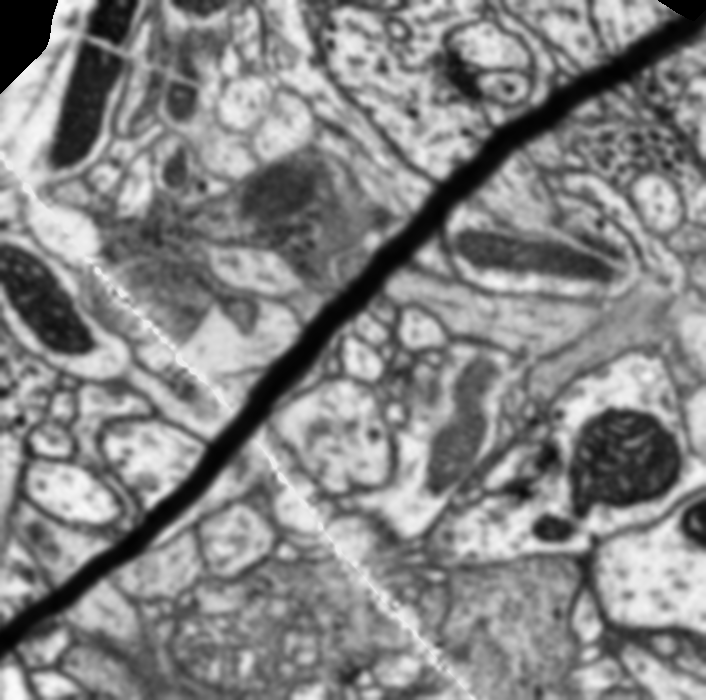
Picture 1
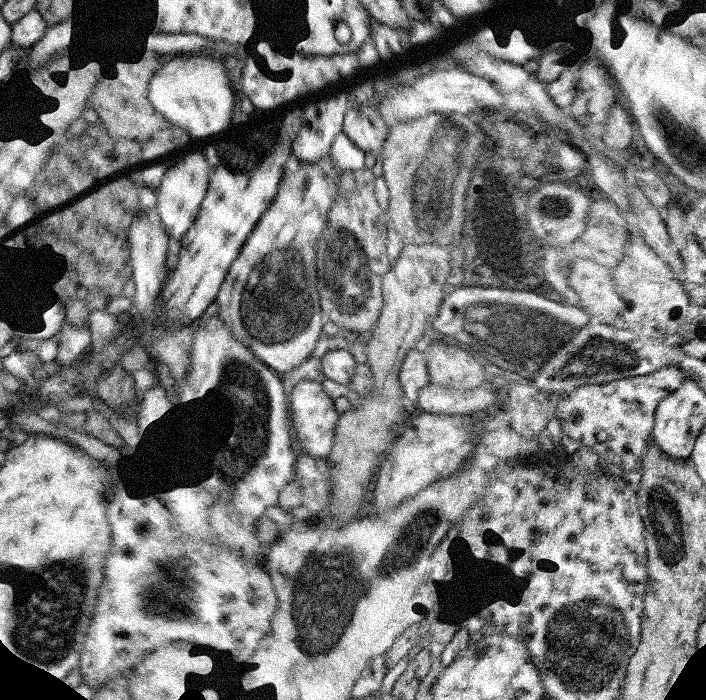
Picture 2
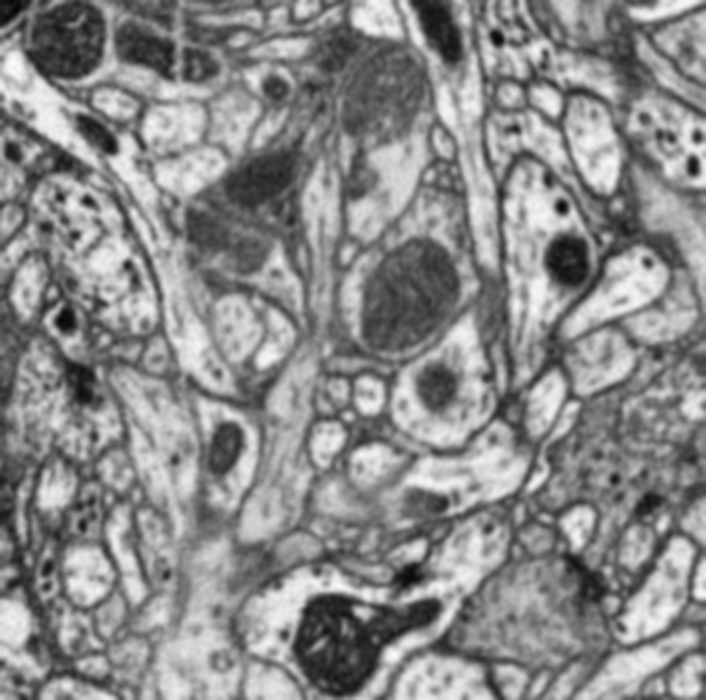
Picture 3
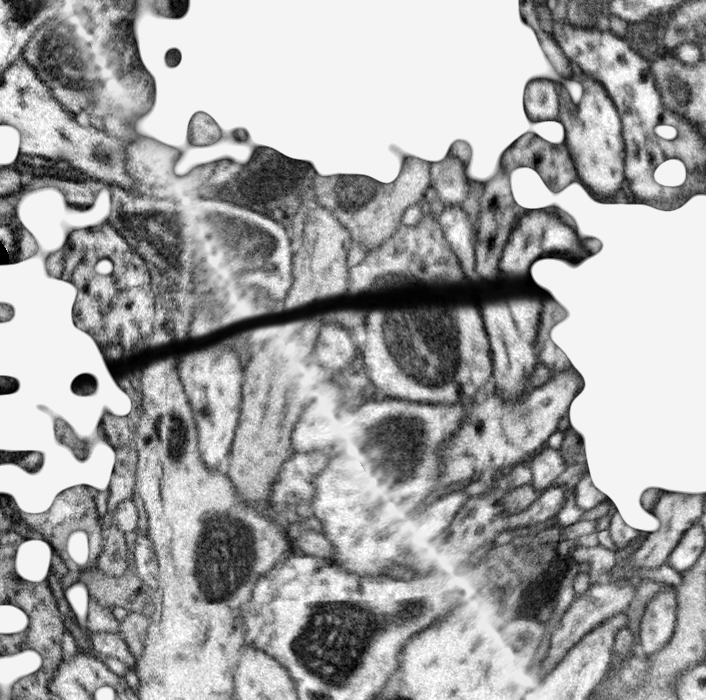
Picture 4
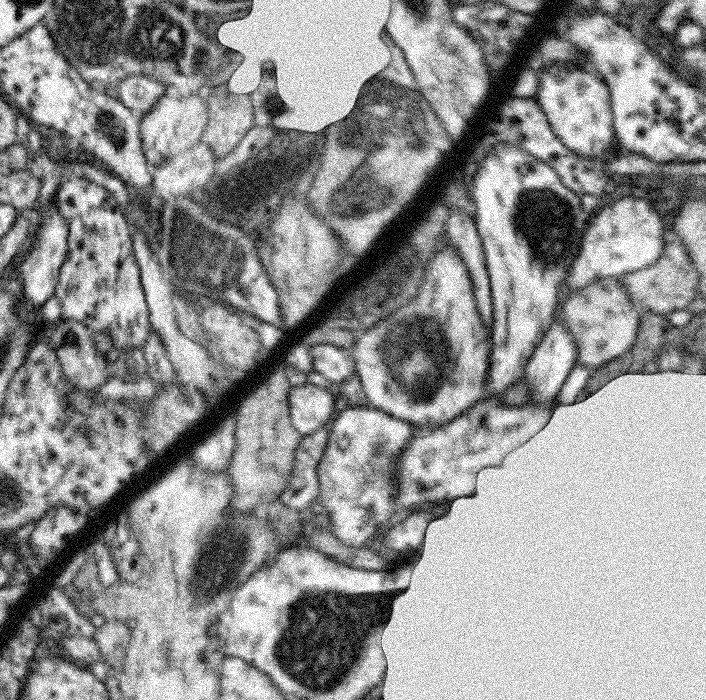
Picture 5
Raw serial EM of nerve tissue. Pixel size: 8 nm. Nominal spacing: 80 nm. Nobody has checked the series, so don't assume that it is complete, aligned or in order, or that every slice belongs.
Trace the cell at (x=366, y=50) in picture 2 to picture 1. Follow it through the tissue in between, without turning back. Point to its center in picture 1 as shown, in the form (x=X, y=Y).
(x=49, y=441)

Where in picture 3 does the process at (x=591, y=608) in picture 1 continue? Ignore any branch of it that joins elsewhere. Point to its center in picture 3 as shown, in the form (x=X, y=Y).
(x=512, y=680)

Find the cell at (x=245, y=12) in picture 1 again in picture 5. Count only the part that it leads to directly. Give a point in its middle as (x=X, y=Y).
(x=140, y=94)

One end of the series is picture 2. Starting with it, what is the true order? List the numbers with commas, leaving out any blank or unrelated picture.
2, 4, 5, 3, 1

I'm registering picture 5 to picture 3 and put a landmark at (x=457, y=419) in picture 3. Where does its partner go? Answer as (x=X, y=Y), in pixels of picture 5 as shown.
(x=441, y=399)

